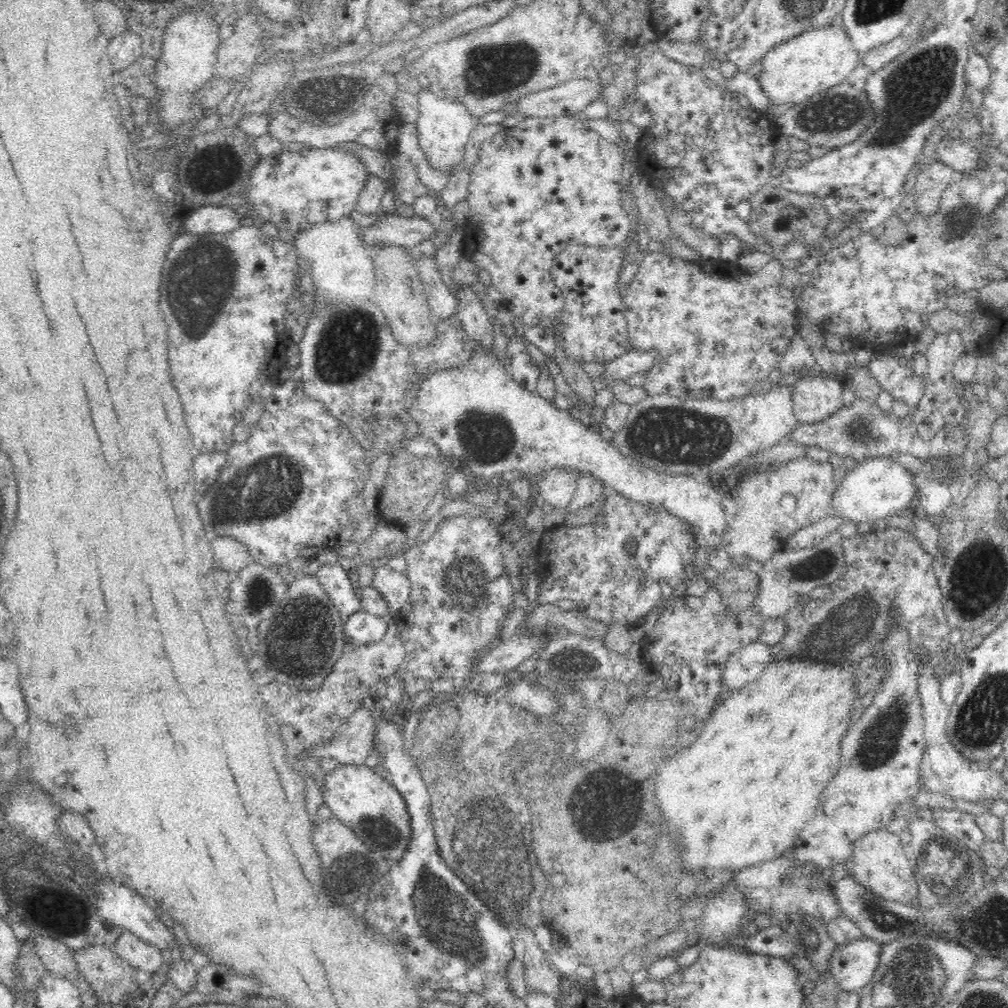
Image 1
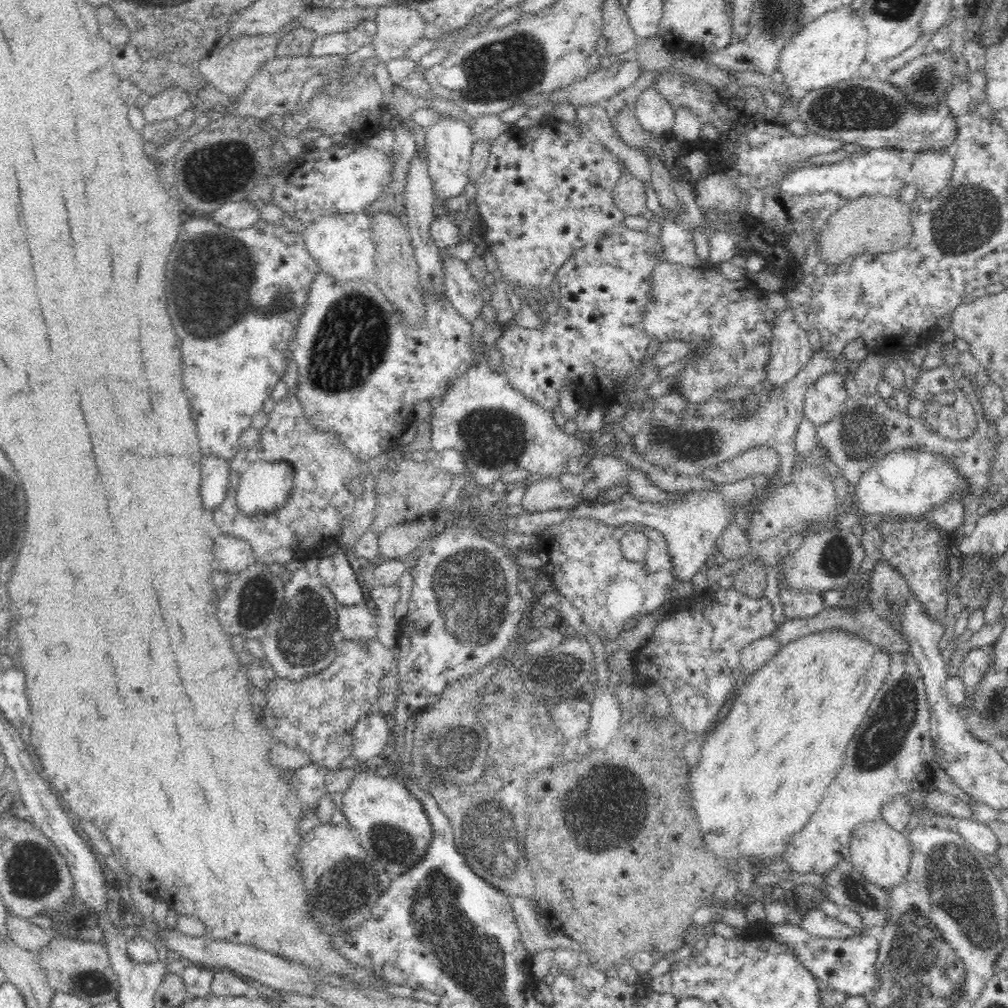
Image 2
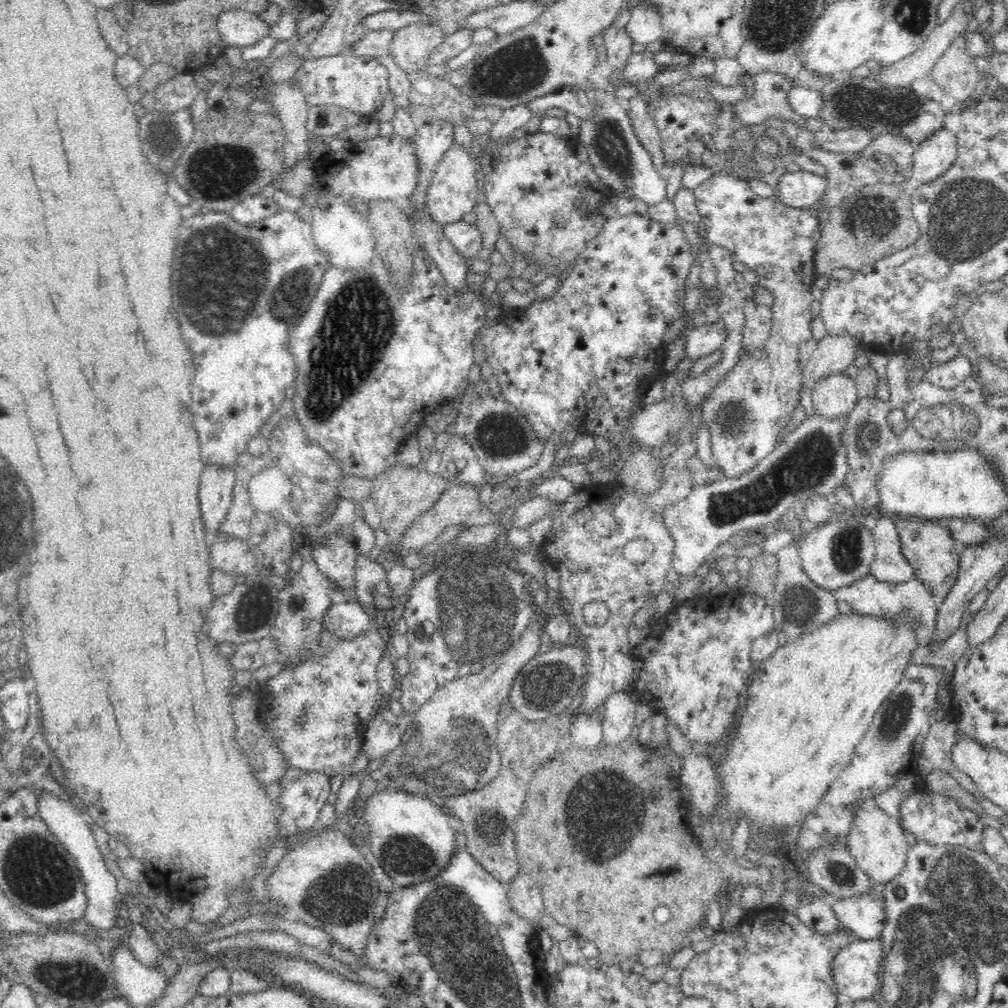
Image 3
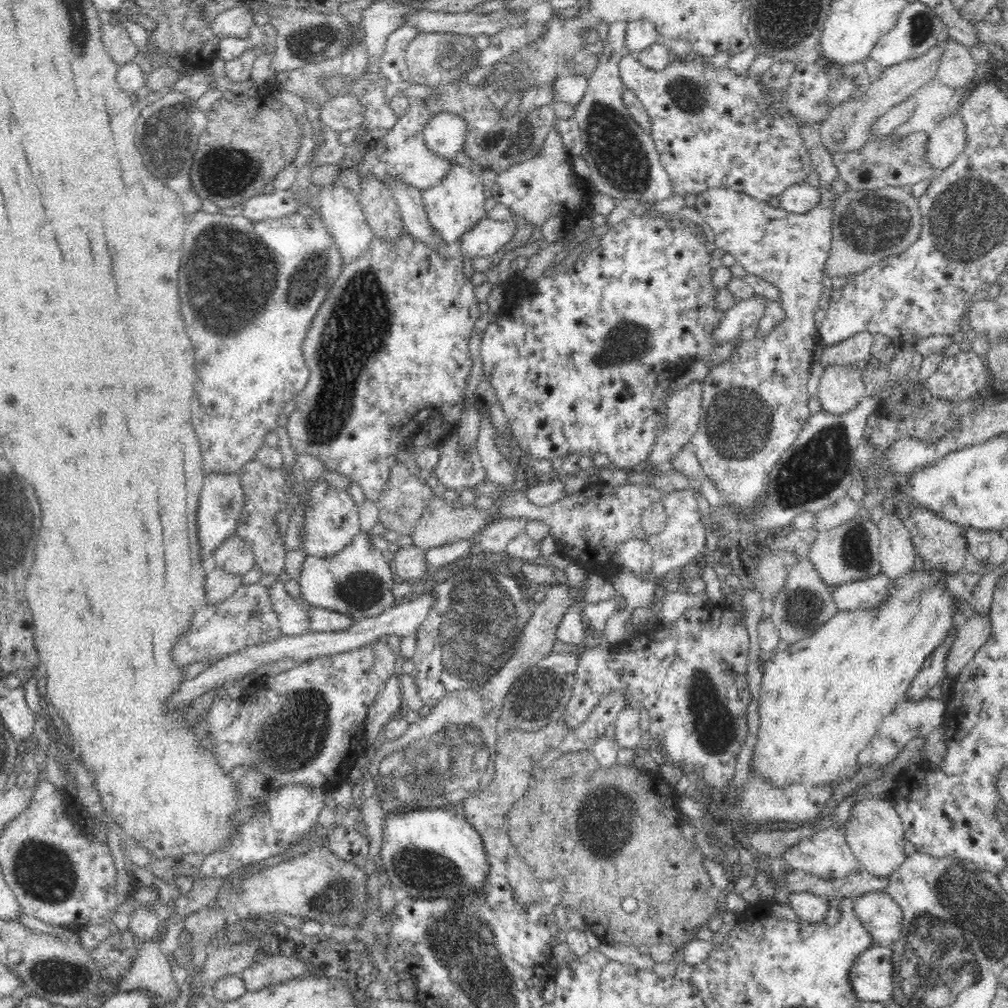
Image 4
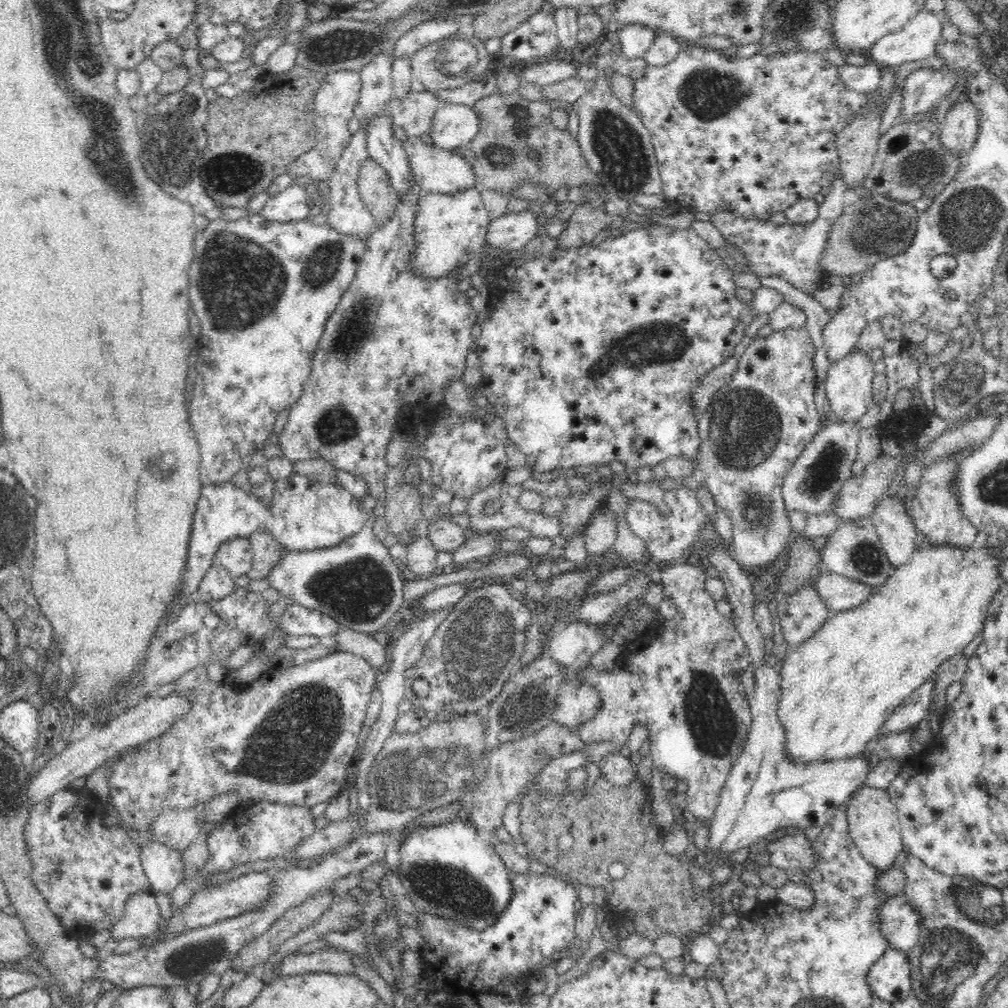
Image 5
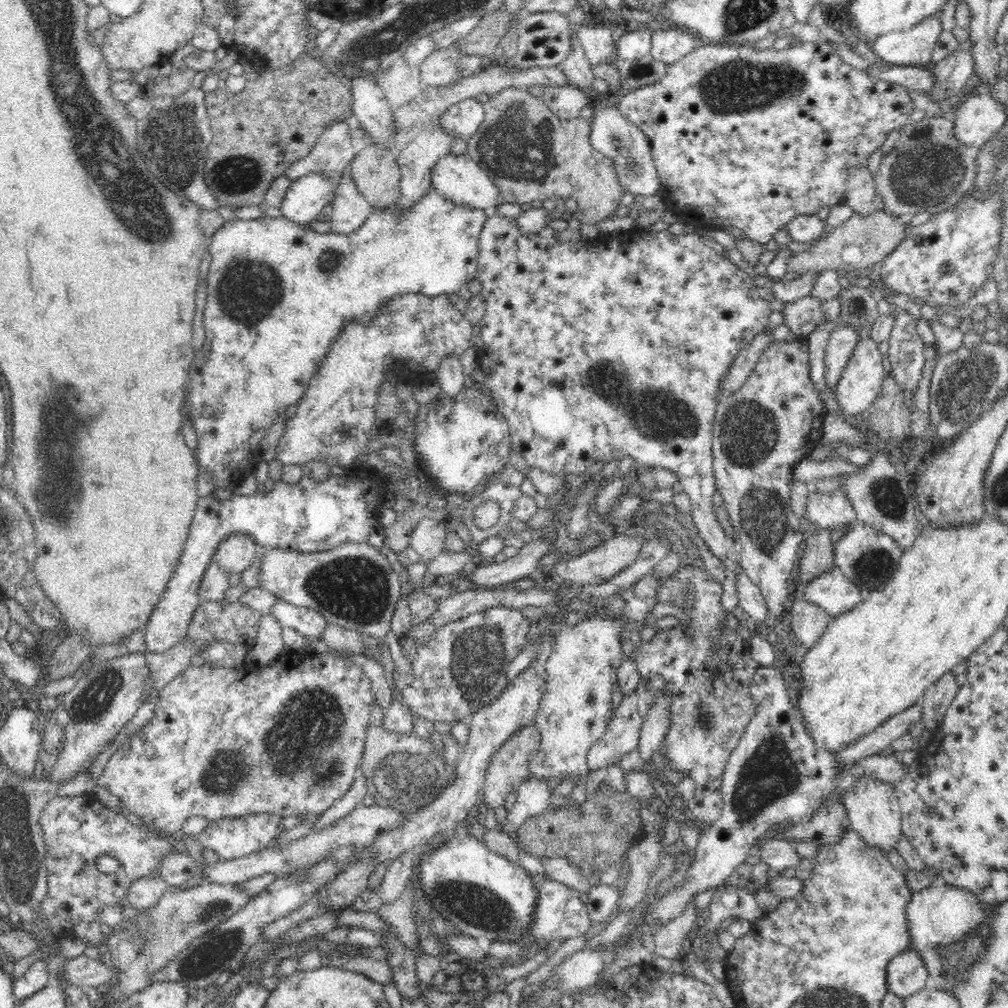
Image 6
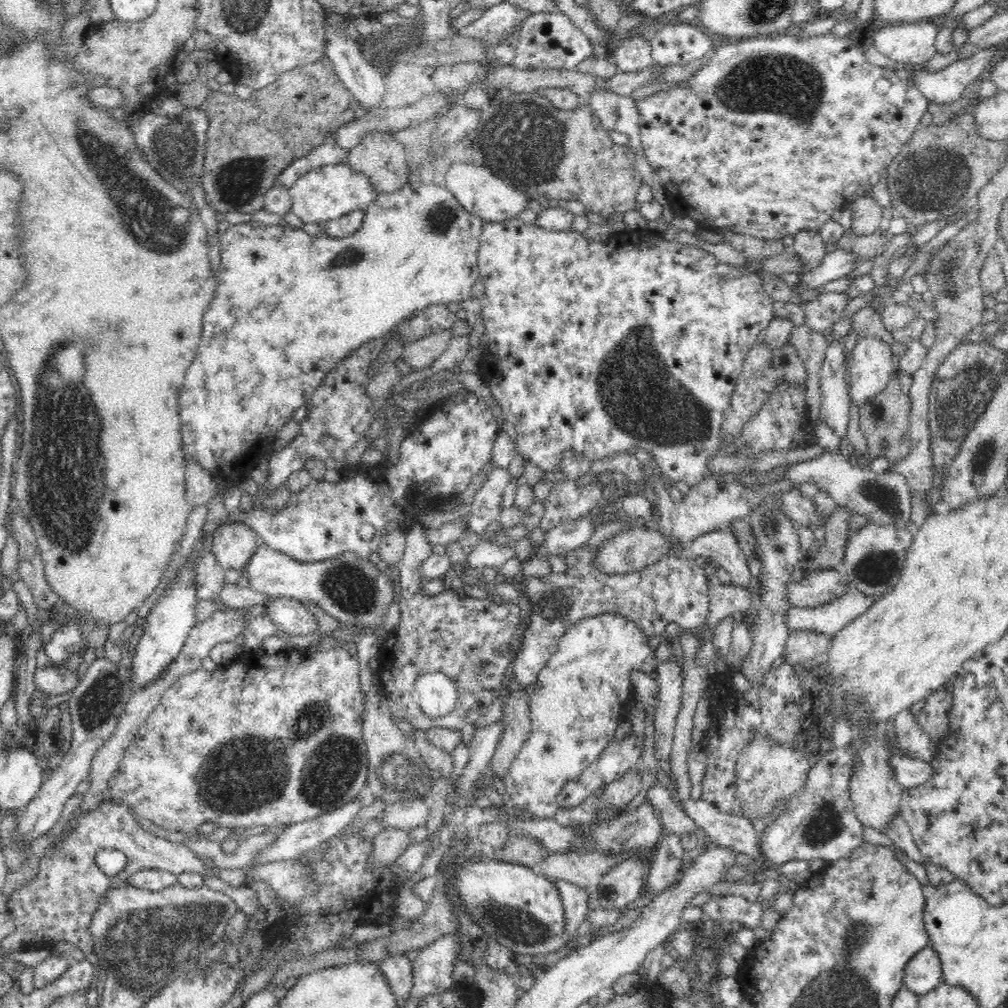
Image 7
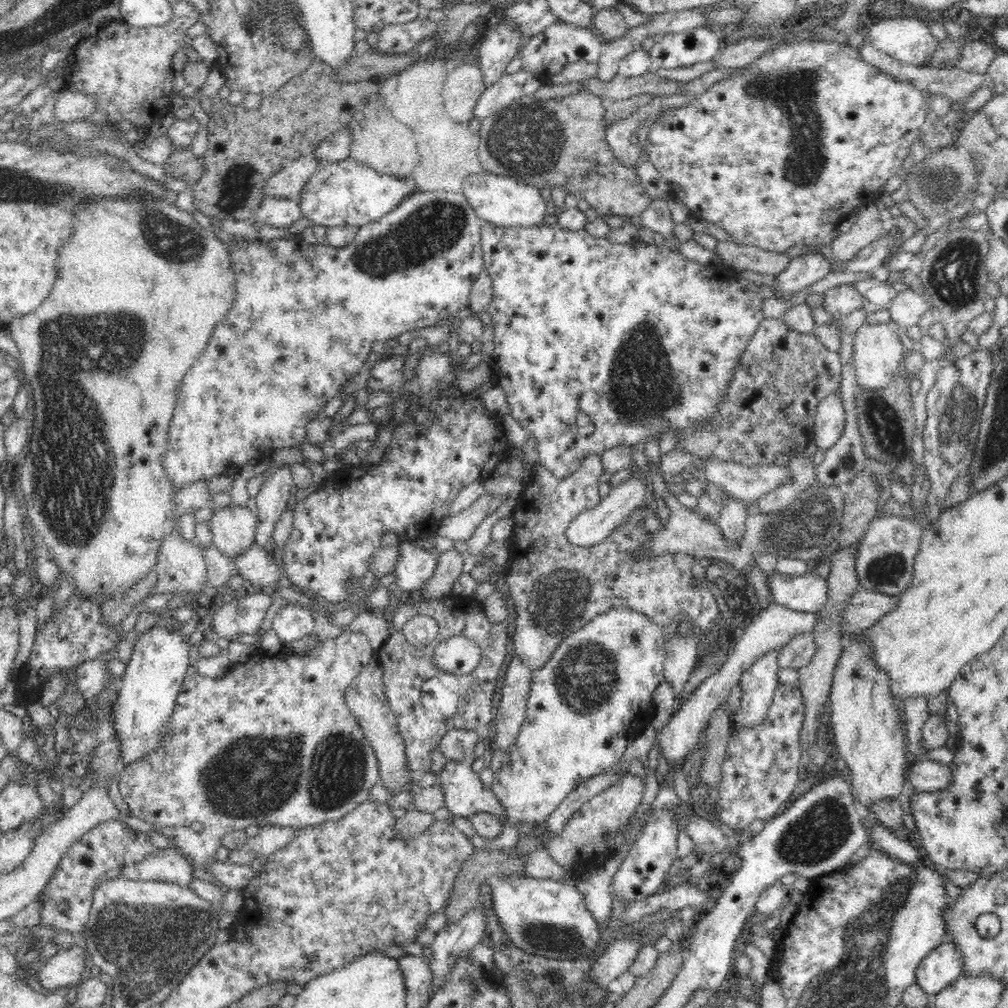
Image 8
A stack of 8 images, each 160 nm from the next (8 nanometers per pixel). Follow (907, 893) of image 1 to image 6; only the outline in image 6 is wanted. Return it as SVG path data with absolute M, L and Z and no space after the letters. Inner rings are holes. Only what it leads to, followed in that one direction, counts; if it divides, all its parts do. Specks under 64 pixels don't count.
M860 776L843 796L843 805L847 810L851 829L859 834L865 844L875 846L886 854L892 848L896 848L903 834L901 831L902 813L901 804L892 783Z

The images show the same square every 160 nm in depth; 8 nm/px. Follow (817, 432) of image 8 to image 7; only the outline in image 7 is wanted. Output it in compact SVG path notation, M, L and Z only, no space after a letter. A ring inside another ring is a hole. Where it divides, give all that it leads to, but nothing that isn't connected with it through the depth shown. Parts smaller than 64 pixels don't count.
M832 341L821 369L820 420L845 441L846 428L850 420L849 386L846 383L846 348L845 342Z

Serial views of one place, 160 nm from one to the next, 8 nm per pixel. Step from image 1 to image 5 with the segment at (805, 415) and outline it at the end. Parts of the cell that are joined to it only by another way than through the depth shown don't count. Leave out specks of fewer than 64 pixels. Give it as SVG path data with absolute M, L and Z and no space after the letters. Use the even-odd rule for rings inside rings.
M856 350L831 363L825 378L825 394L831 404L831 412L839 420L853 423L867 413L868 406L874 402L873 376L878 370L879 366L870 360L868 353Z

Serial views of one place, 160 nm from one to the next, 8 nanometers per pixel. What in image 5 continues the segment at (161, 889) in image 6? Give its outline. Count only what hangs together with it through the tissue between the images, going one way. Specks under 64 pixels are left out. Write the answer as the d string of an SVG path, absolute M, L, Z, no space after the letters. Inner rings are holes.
M150 889L128 898L122 918L111 929L112 938L141 940L152 936L160 926L160 907Z

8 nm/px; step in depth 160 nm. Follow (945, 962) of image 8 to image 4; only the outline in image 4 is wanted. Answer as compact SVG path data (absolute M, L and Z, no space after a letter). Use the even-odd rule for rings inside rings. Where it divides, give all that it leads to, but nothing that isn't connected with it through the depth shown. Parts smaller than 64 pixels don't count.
M872 944L853 960L848 978L860 1001L890 1004L896 1000L891 952L891 946Z

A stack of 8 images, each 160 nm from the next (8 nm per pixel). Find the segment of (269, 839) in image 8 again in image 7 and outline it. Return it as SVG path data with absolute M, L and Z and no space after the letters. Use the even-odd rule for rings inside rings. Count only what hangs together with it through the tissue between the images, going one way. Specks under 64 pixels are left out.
M356 797L350 802L344 803L336 810L320 814L320 816L317 816L318 818L277 829L277 837L274 838L274 842L265 851L260 854L256 854L252 858L251 862L253 862L253 864L265 865L266 863L276 861L298 859L300 854L304 854L304 852L308 852L308 850L312 850L312 848L316 848L318 844L326 842L328 838L332 838L332 836L340 834L346 826L349 826L354 821L354 818L356 818L356 815L360 812L362 807L360 798Z

